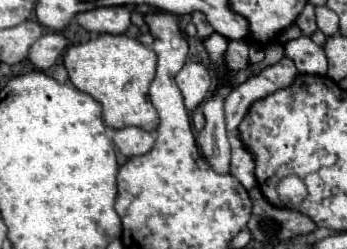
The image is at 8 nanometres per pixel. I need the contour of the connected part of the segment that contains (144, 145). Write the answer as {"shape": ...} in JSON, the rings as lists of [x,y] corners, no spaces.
{"shape":[[[121,128],[115,132],[113,136],[113,142],[115,146],[119,148],[119,152],[127,158],[131,156],[141,156],[141,154],[147,154],[151,148],[153,148],[153,136],[151,132],[145,132],[141,128]]]}

